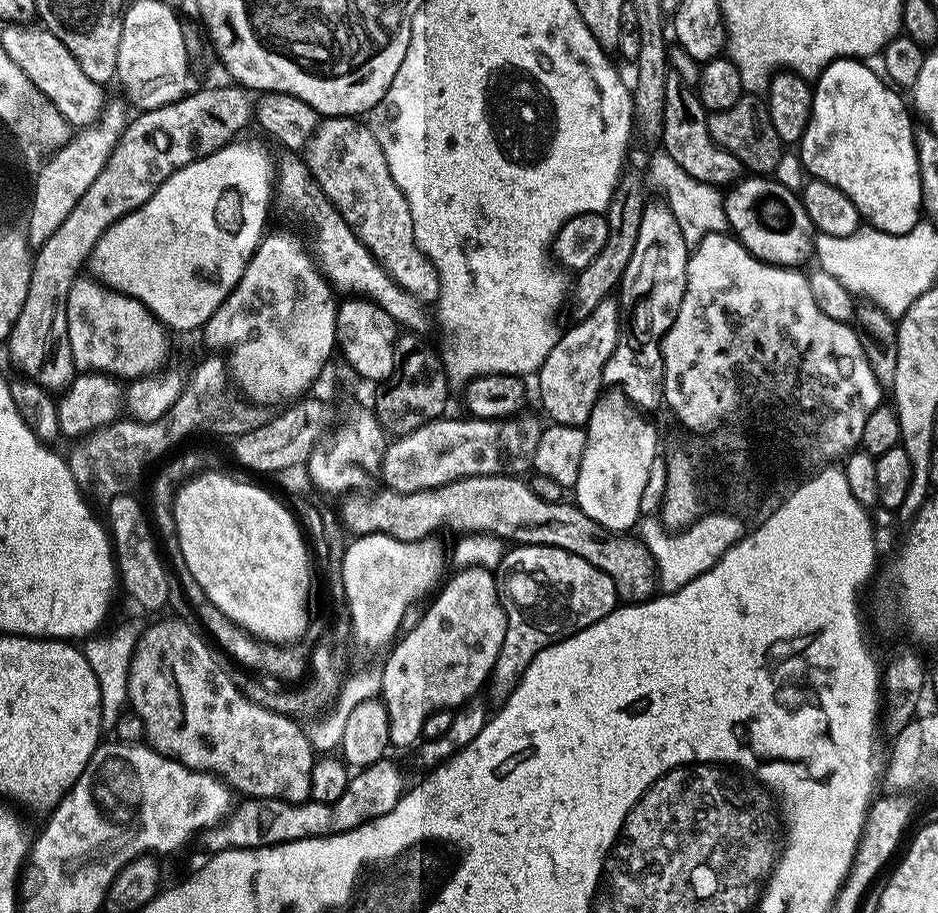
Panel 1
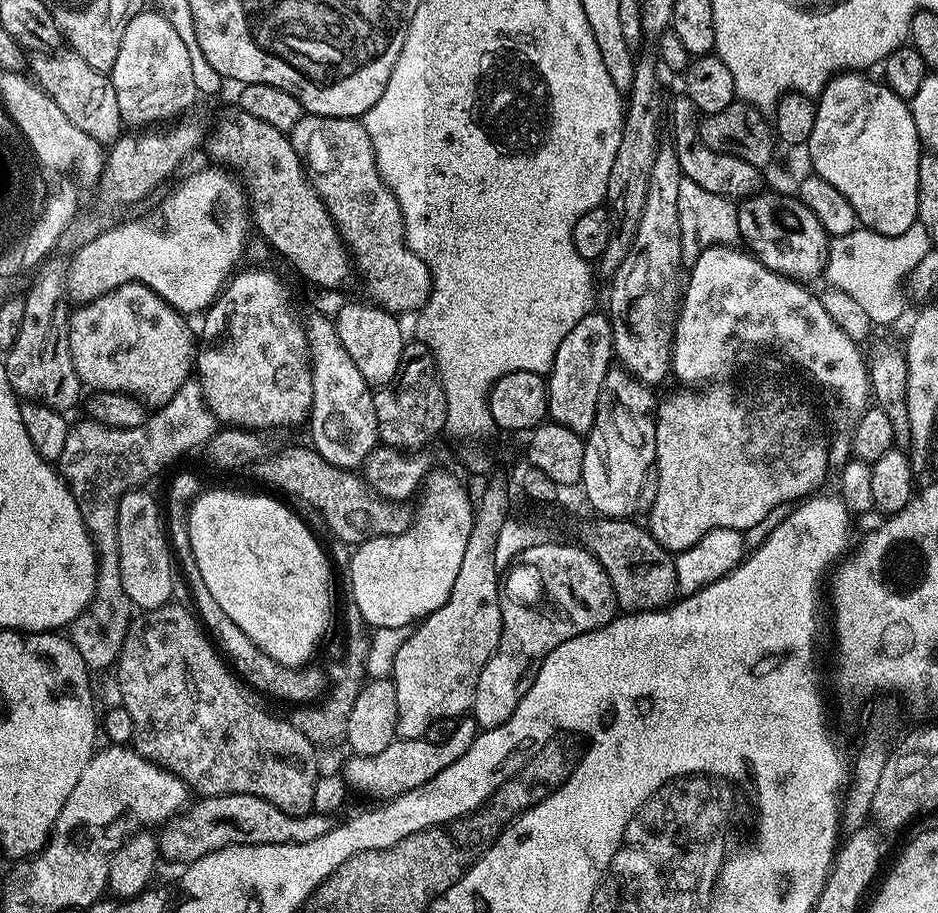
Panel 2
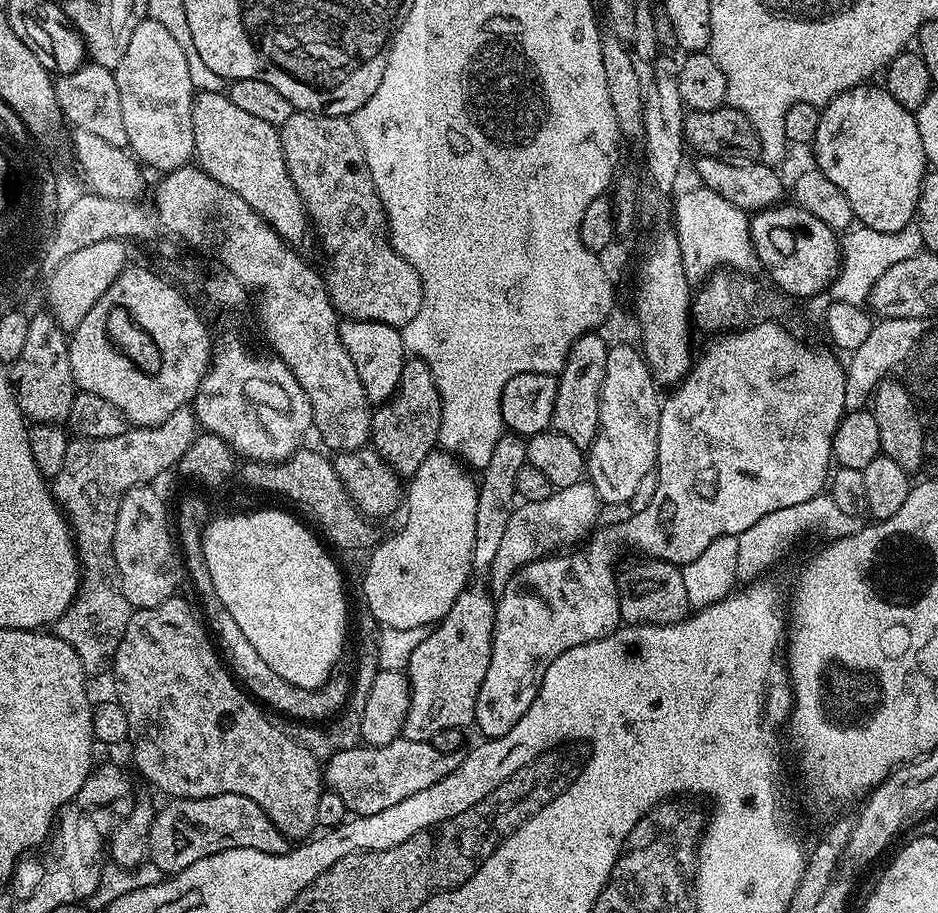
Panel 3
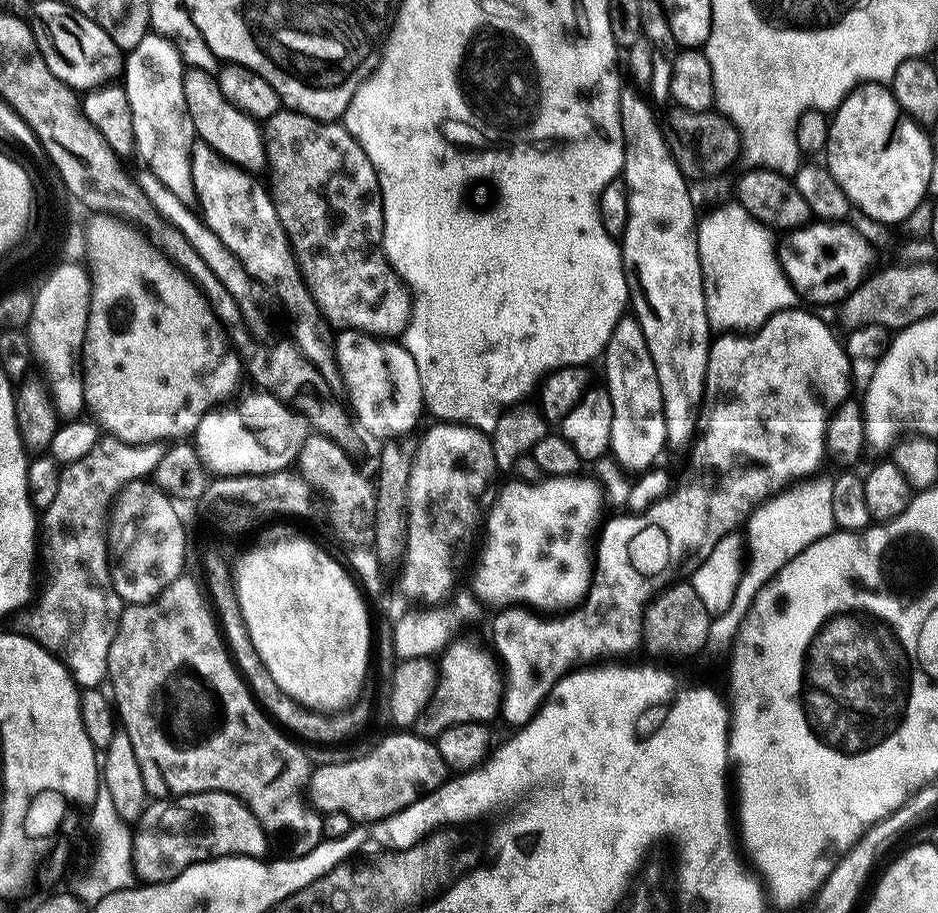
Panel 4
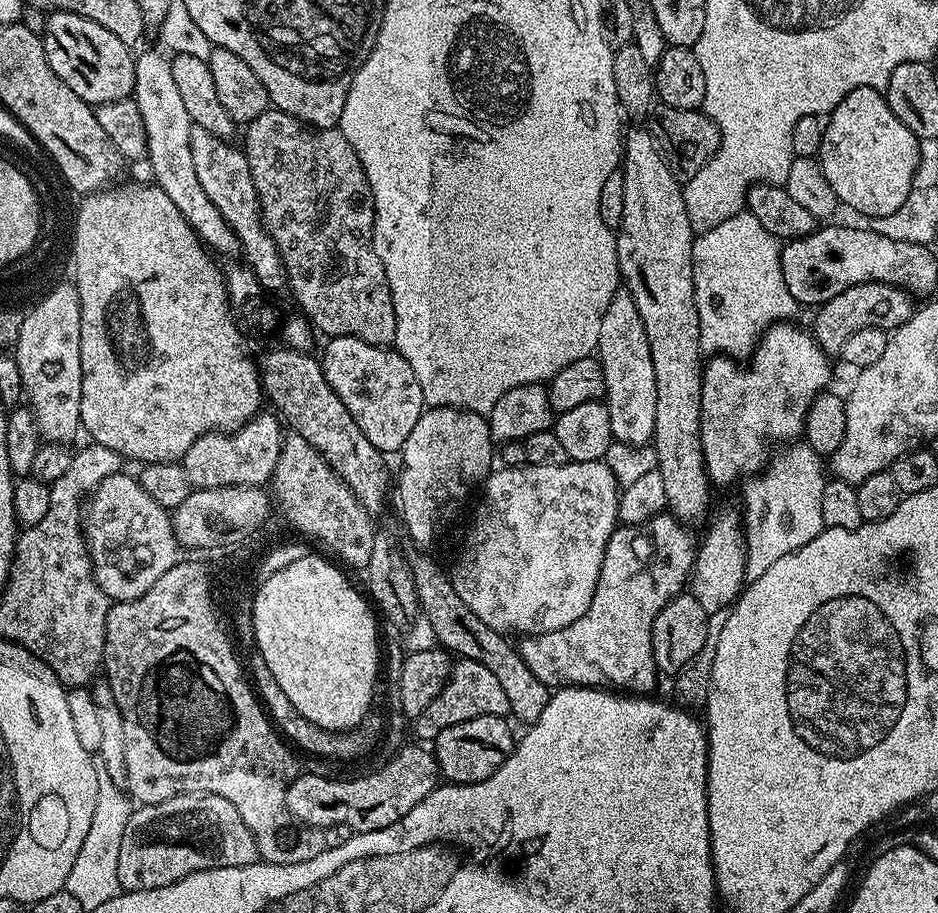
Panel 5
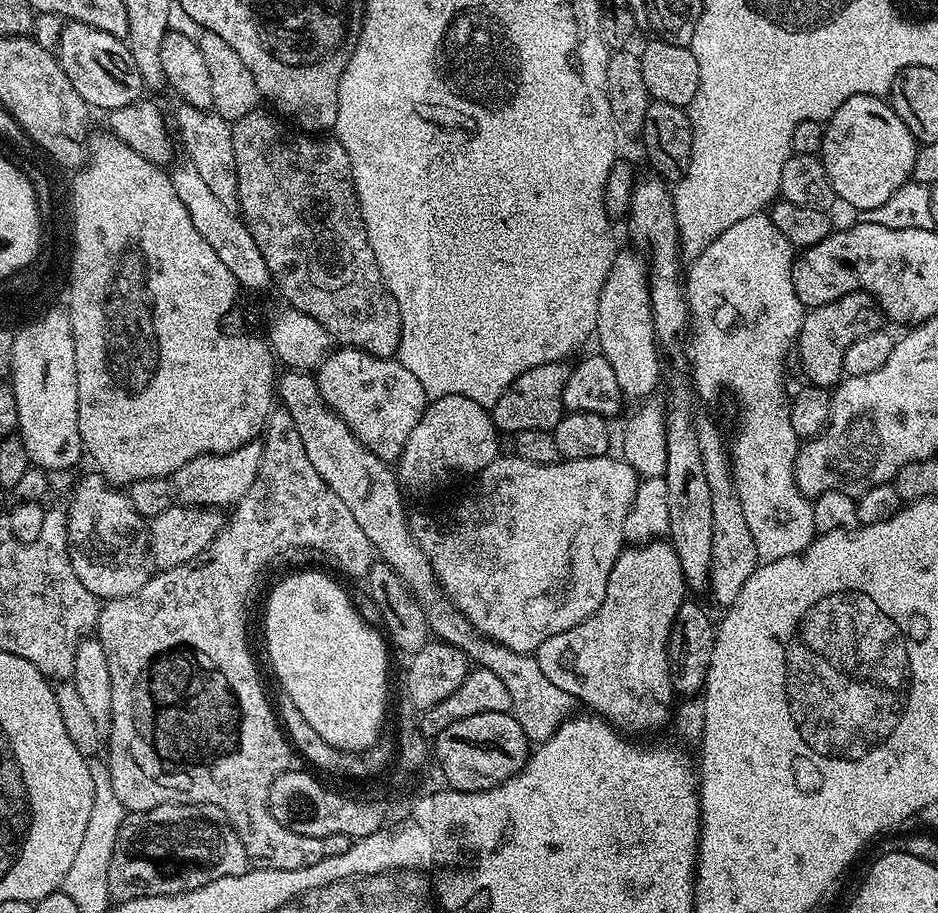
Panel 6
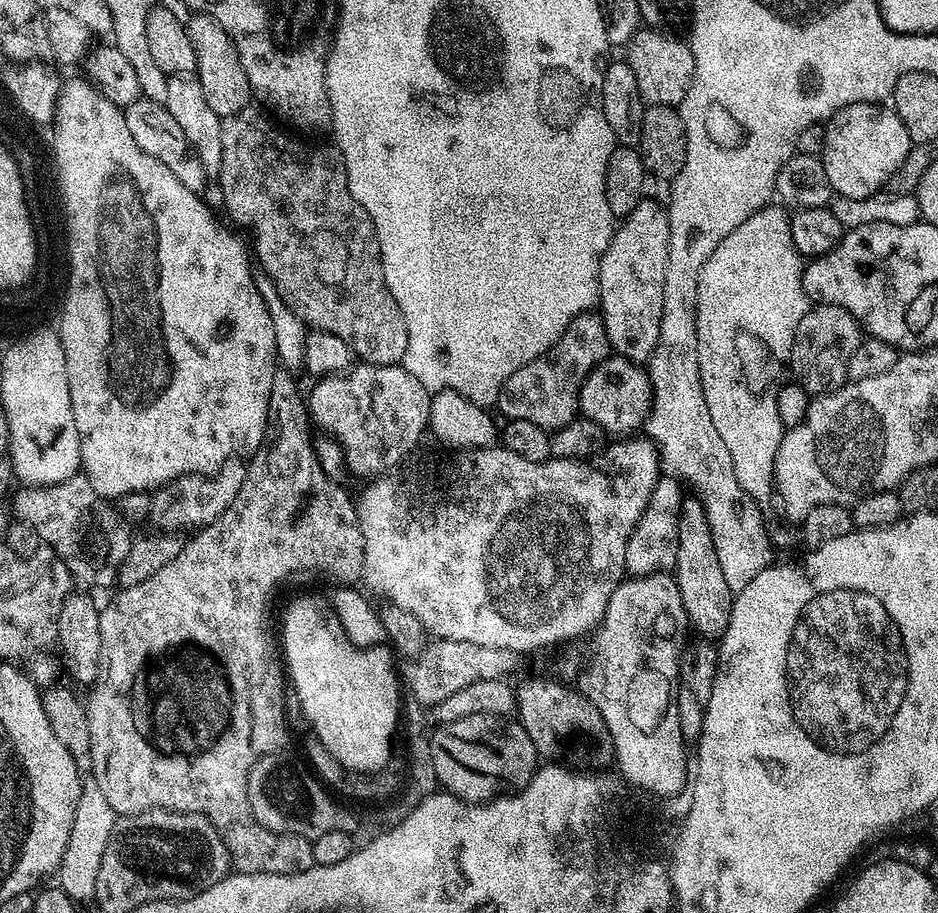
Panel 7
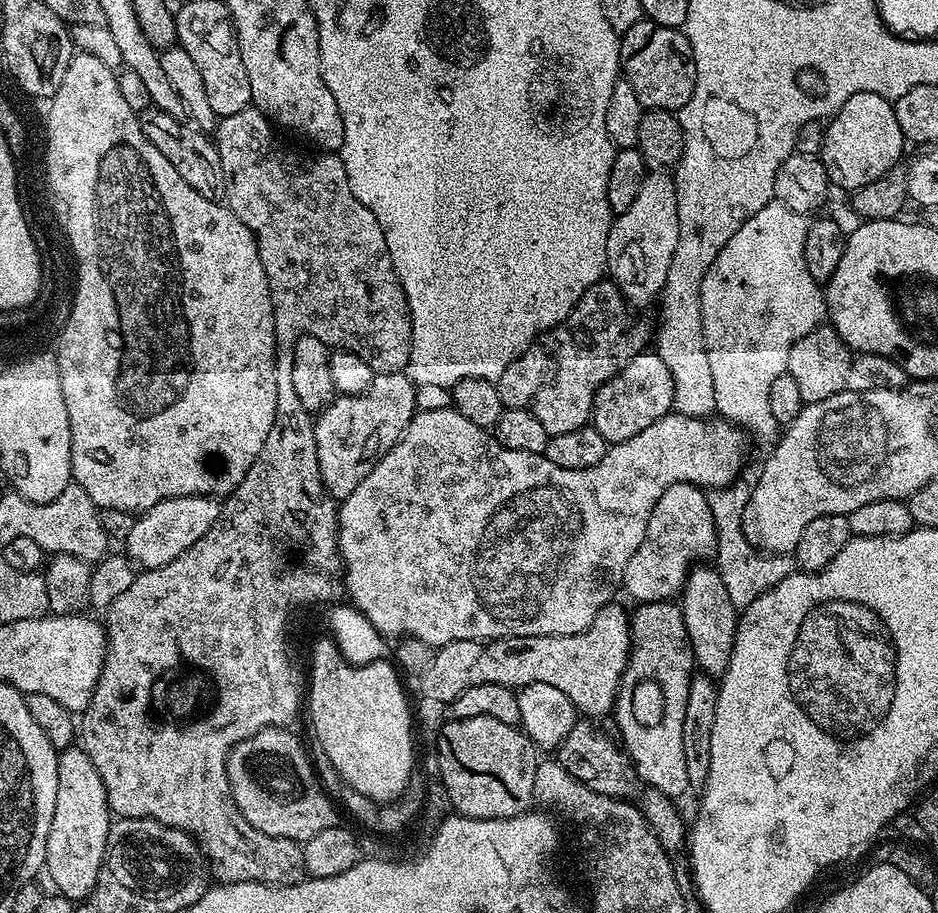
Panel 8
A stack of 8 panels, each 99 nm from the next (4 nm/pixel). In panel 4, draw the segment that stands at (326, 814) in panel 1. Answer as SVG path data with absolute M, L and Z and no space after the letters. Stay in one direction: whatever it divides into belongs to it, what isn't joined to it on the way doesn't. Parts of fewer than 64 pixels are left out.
M196 792L192 804L200 804L200 816L196 816L196 820L192 820L192 816L180 816L184 828L176 828L176 832L164 832L164 828L168 828L164 816L172 816L172 808L164 808L164 798L149 803L141 814L139 820L144 824L144 832L134 832L132 854L135 875L143 883L161 884L173 880L182 870L207 860L217 860L220 856L264 858L269 855L268 833L236 796L225 792Z

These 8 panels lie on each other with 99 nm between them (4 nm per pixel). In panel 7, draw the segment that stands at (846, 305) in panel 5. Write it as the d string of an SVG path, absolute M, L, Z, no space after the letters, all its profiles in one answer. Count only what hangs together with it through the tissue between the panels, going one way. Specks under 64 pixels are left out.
M820 302L817 305L817 308L815 305L809 309L800 323L800 327L796 329L796 339L792 342L792 355L790 357L790 372L792 368L793 374L796 375L793 376L795 383L803 386L804 391L812 398L836 392L849 383L850 358L854 358L854 350L858 350L862 339L860 322L853 318L845 308L827 302Z

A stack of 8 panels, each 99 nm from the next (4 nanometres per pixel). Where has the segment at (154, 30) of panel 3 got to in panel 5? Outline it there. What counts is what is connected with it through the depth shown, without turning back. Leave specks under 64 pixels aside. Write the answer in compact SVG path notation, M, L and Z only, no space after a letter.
M163 51L160 52L144 52L141 56L139 53L135 57L134 108L142 118L144 133L148 139L146 160L152 163L151 179L156 187L168 195L170 202L178 206L182 218L186 218L192 231L207 249L213 253L221 252L224 256L231 252L239 253L240 243L234 230L228 225L226 218L218 214L218 208L214 206L214 202L210 202L206 190L202 190L202 182L198 182L198 173L194 171L194 158L190 158L190 130L194 125L190 114L186 114L186 105L178 95L174 74L170 74L171 59Z

